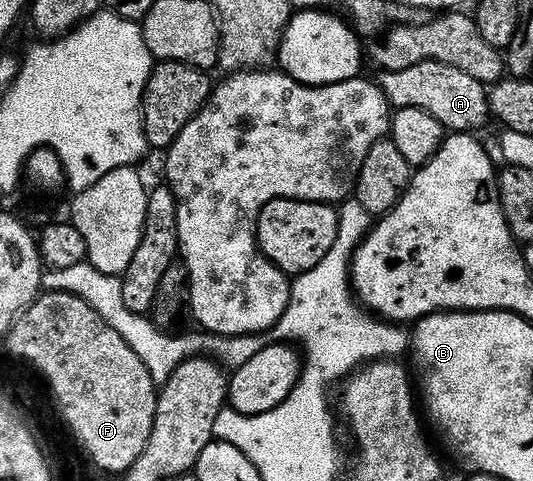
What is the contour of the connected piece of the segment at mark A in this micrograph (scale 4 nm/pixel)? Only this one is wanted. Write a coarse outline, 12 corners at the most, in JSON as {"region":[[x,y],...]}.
{"region":[[434,60],[384,70],[393,108],[430,112],[448,132],[490,118],[485,83]]}

